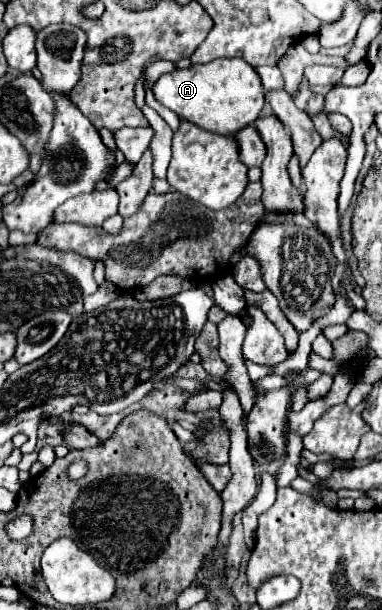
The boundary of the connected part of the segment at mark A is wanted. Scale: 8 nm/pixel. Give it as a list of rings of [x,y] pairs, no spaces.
[[[221,58],[209,64],[167,72],[153,84],[153,94],[157,102],[173,110],[179,118],[217,134],[235,134],[253,124],[265,104],[261,78],[255,68],[239,58]]]

